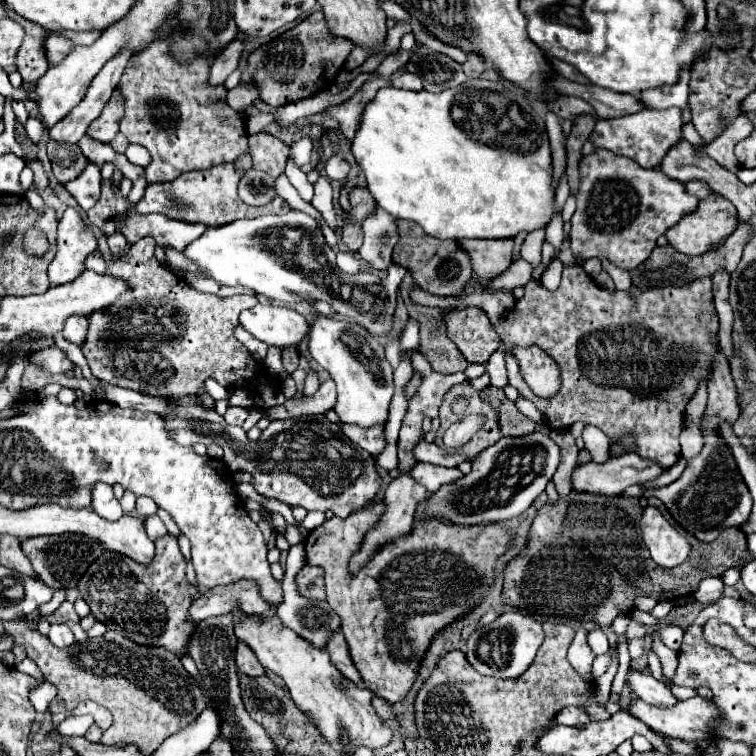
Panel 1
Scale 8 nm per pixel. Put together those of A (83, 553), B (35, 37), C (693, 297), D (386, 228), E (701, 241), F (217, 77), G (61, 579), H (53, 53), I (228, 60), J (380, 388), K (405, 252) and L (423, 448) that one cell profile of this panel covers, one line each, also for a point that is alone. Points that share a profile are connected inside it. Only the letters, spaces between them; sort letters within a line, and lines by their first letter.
A G
B
C
D
E
F I
H
J
K
L

